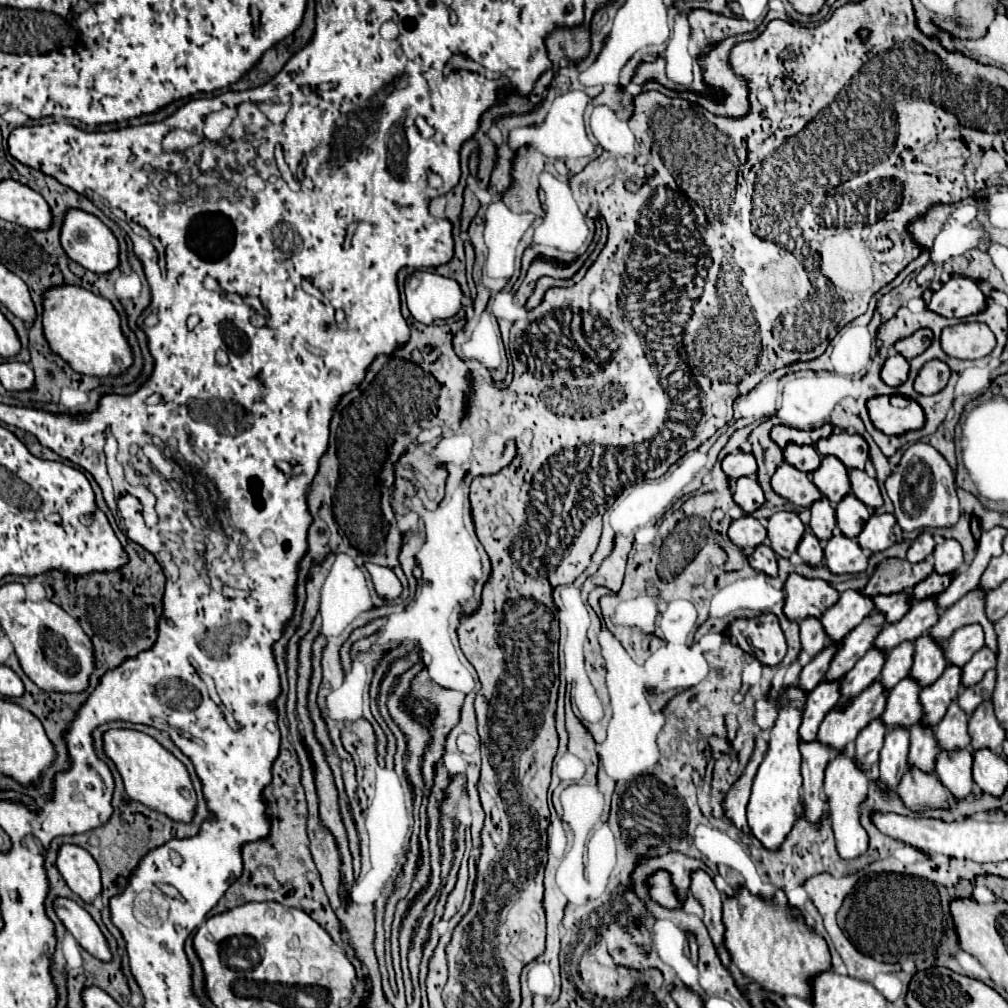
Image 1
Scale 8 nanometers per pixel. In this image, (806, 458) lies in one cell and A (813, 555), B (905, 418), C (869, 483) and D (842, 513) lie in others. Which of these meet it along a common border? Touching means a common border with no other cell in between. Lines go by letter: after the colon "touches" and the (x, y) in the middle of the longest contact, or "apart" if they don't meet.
A: apart
B: apart
C: apart
D: apart

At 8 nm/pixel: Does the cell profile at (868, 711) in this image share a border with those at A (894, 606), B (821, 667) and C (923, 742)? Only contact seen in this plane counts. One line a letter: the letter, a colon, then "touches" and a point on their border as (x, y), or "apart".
A: apart
B: apart
C: apart

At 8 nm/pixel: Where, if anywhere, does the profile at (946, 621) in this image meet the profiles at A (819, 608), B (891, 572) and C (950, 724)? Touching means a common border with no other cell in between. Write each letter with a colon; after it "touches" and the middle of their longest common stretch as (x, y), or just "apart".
A: apart
B: apart
C: apart

